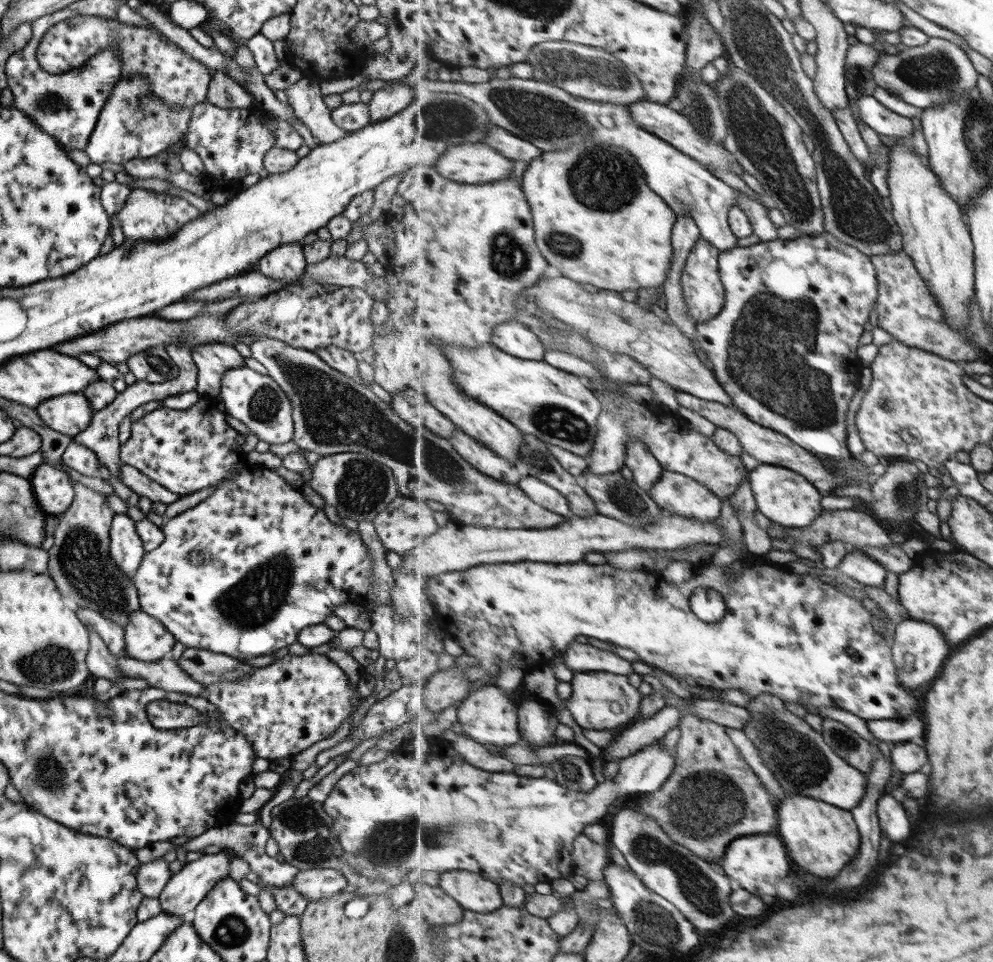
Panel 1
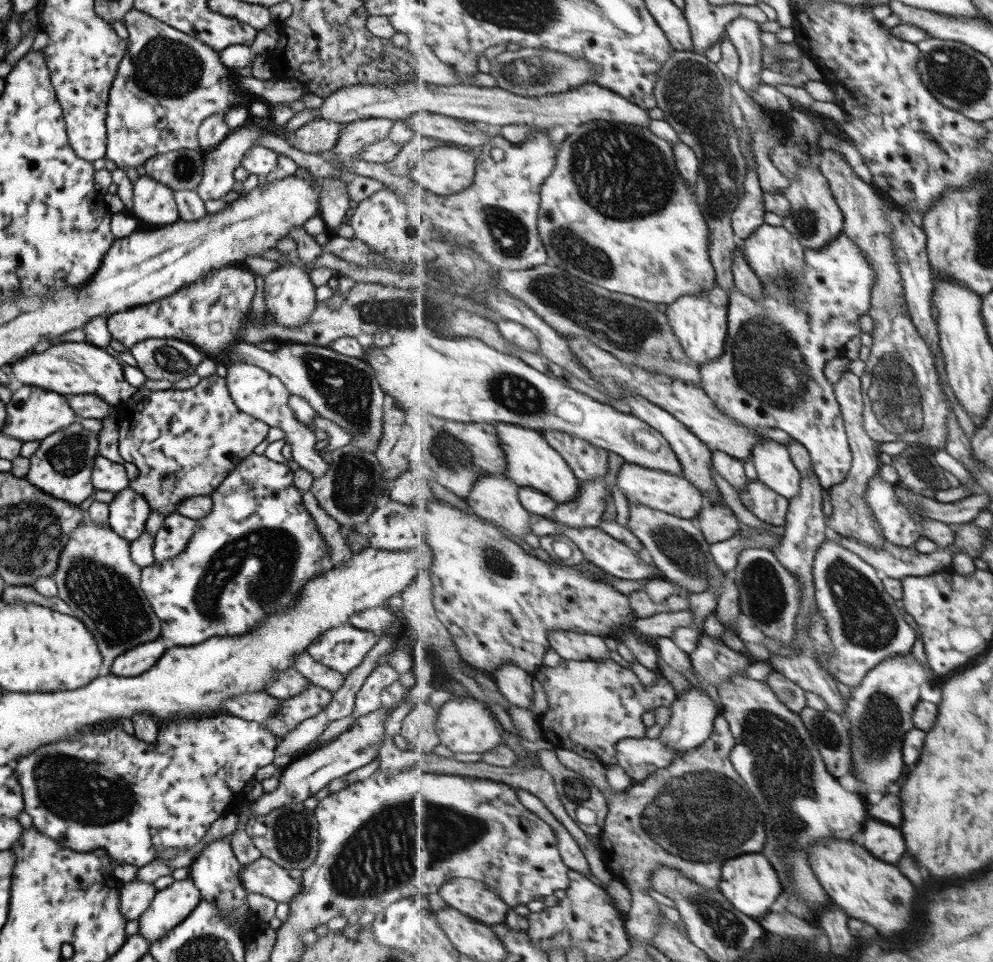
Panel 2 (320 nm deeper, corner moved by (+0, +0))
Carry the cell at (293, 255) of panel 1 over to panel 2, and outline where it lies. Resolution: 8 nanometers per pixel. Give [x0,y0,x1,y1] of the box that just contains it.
[263,265,316,329]

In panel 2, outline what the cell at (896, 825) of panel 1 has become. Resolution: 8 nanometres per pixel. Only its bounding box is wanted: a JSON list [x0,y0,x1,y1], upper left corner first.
[865,820,907,862]

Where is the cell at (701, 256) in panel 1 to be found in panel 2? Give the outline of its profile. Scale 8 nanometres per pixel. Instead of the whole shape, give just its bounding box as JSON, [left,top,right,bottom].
[666,283,729,367]

